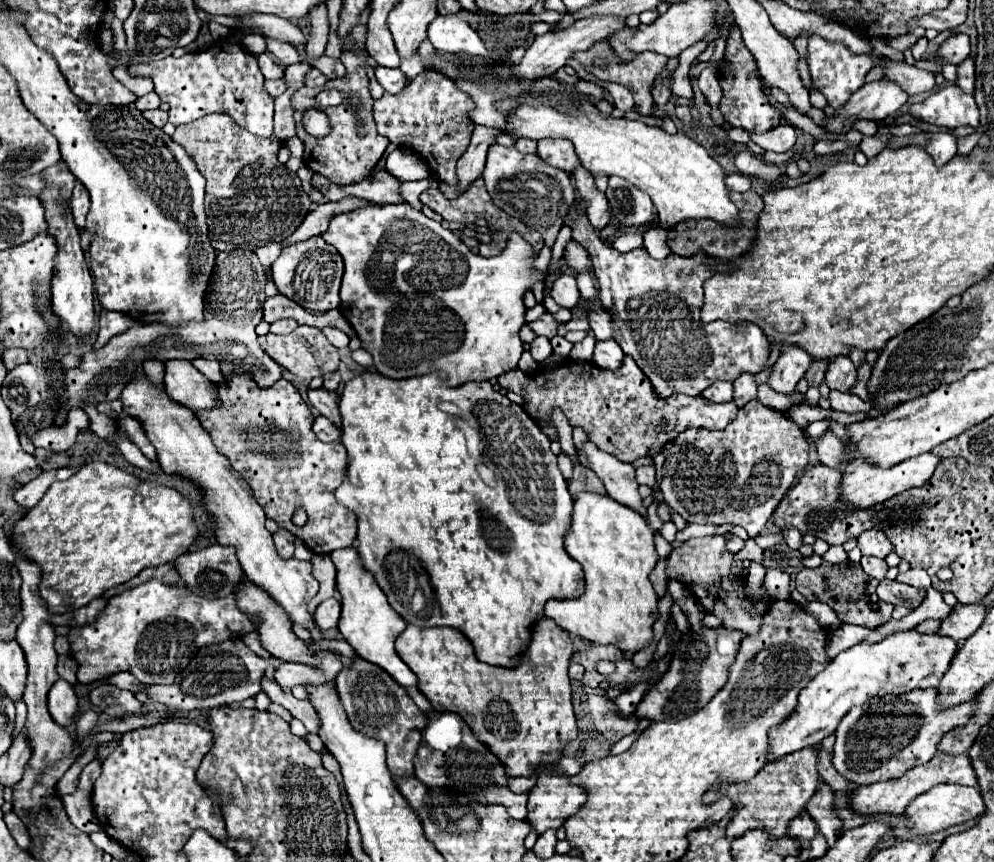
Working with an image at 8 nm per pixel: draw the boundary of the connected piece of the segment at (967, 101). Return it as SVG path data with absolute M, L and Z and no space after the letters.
M948 84L928 96L924 102L914 104L910 114L940 128L978 126L978 106L974 96L958 90L956 84Z

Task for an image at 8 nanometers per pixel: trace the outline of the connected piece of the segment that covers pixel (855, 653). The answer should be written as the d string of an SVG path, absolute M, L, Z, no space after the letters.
M904 630L890 634L878 644L860 642L840 652L832 662L828 662L824 672L820 672L800 690L796 710L792 710L790 718L782 722L782 726L774 726L774 730L770 730L770 750L766 752L768 762L774 762L784 754L820 744L836 730L852 706L862 706L872 696L900 696L914 688L936 688L948 670L956 648L956 642L948 636L926 636L916 630Z

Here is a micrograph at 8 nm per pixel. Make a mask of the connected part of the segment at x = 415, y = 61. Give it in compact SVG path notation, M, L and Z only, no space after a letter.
M414 54L412 58L408 58L408 60L402 60L402 64L400 64L400 70L406 74L406 78L408 78L408 80L412 80L412 78L416 78L416 74L424 72L424 64L420 62L418 54Z

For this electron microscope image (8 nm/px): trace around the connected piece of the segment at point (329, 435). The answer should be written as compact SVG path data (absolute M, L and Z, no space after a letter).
M318 416L314 420L314 434L322 440L322 442L336 442L340 438L340 428L334 426L326 416Z

